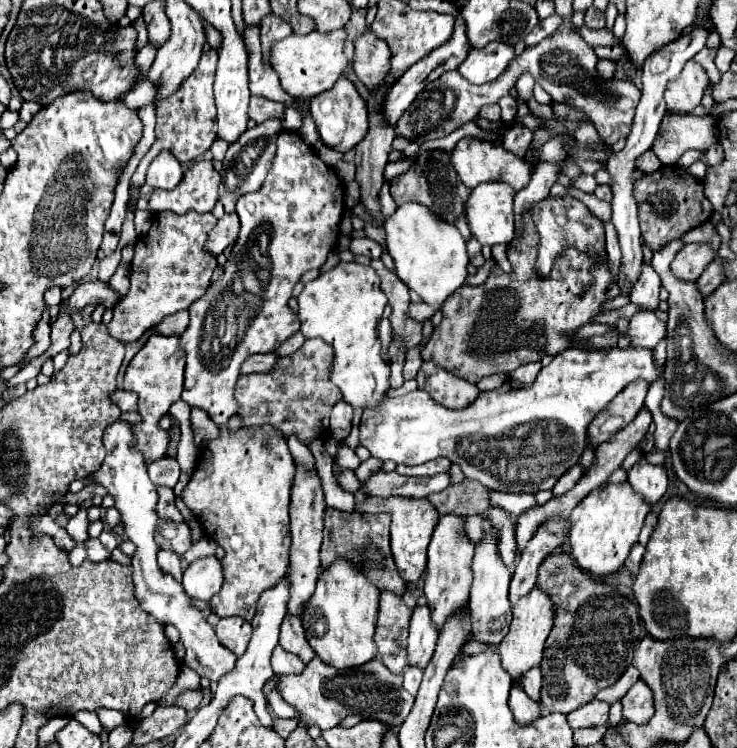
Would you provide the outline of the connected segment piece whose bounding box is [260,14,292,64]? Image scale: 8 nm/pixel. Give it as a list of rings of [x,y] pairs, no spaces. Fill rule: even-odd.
[[[268,14],[260,24],[260,38],[262,38],[262,62],[270,64],[270,48],[274,42],[292,34],[290,24],[282,22],[282,18]]]

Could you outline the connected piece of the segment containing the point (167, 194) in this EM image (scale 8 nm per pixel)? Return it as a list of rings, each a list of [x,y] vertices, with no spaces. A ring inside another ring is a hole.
[[[200,160],[186,170],[182,182],[174,190],[154,190],[148,200],[148,212],[158,214],[172,210],[186,214],[188,210],[206,214],[218,202],[218,186],[222,176],[214,170],[210,160]]]

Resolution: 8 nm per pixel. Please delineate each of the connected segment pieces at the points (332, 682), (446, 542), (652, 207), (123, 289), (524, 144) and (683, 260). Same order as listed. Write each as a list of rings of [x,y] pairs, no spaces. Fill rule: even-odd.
[[[314,658],[310,660],[310,664],[306,664],[306,672],[296,676],[278,676],[276,690],[290,706],[302,712],[300,724],[304,728],[318,726],[322,730],[340,724],[350,714],[360,714],[362,718],[374,718],[388,726],[390,724],[400,726],[414,704],[414,698],[402,688],[402,676],[390,674],[380,660],[370,660],[360,668],[338,670]]]
[[[456,514],[440,516],[430,546],[428,546],[428,568],[426,568],[426,580],[424,580],[424,596],[428,598],[428,606],[432,612],[432,622],[442,628],[444,620],[452,616],[454,612],[460,612],[468,602],[468,592],[472,584],[472,556],[474,556],[474,544],[470,542],[466,530],[464,530],[466,518]]]
[[[662,166],[652,174],[644,174],[634,182],[634,198],[638,202],[642,238],[652,250],[658,250],[668,240],[680,238],[684,232],[704,224],[712,216],[712,204],[704,198],[702,180],[680,166]]]
[[[118,266],[118,270],[114,272],[114,276],[110,278],[110,288],[114,290],[114,292],[118,292],[120,294],[120,298],[128,292],[128,286],[130,286],[130,282],[128,282],[128,276],[130,276],[130,270],[126,268],[126,266]]]
[[[514,122],[506,132],[504,132],[504,138],[502,138],[502,146],[510,152],[514,152],[516,156],[524,158],[526,156],[526,150],[530,148],[530,140],[532,140],[532,130]]]
[[[696,242],[686,244],[672,262],[672,272],[680,280],[698,280],[704,268],[716,258],[716,252],[710,242]]]

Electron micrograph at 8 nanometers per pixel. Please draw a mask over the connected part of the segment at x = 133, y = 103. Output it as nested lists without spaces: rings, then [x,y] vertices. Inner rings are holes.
[[[142,78],[140,84],[136,84],[136,90],[130,90],[128,94],[124,94],[124,100],[130,104],[130,108],[138,110],[146,104],[152,104],[152,100],[156,98],[156,84],[150,78]]]

